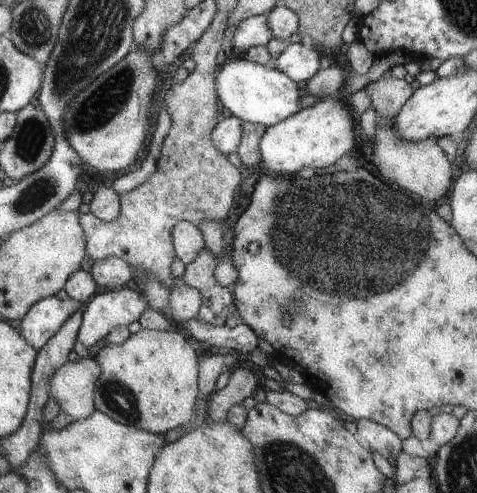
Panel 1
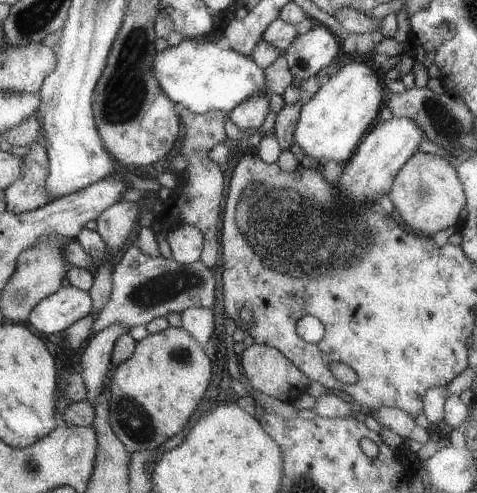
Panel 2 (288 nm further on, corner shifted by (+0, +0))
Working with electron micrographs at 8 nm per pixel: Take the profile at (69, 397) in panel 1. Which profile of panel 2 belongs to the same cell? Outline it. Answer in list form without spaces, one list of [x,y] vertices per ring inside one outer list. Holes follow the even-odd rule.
[[[111,324],[109,328],[103,328],[97,332],[87,346],[81,352],[81,376],[85,380],[87,388],[87,402],[93,406],[97,396],[103,390],[103,384],[107,384],[107,376],[115,366],[111,366],[111,352],[115,348],[115,342],[119,336],[127,334],[129,330],[121,324]]]

